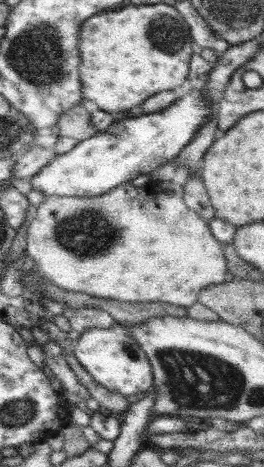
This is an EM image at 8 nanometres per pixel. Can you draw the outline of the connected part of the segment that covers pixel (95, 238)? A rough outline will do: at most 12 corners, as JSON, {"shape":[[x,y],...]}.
{"shape":[[172,181],[46,196],[27,230],[68,292],[189,307],[224,244]]}

